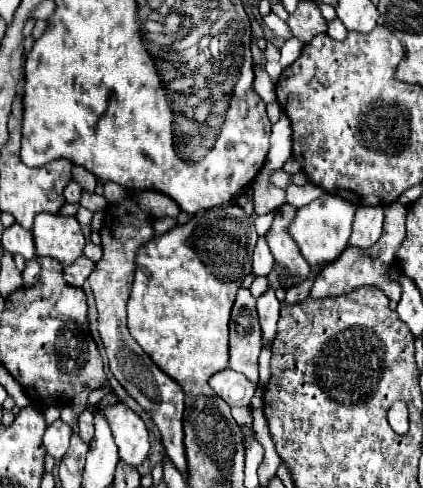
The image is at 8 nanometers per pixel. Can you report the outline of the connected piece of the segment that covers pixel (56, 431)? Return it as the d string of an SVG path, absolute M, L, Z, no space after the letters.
M62 420L52 422L44 434L46 454L50 454L54 460L60 460L70 446L70 436L72 436L72 428L66 422Z

